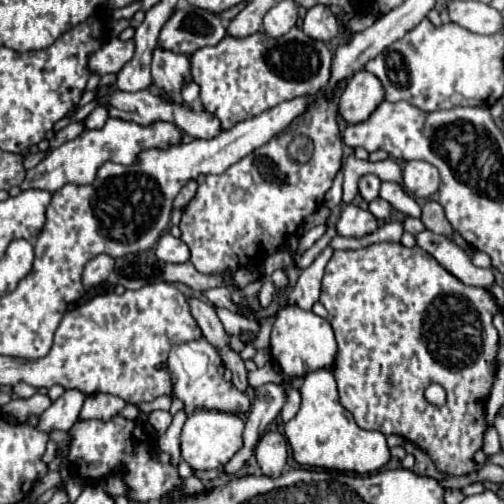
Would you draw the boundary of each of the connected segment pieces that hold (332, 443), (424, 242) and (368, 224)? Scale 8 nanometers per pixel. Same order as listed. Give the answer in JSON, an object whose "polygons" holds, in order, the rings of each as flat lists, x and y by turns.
{"polygons":[[[319,369,309,373,301,385,301,409,285,425,285,437,293,449,293,457,301,465,373,473,387,465,391,459,387,439,381,431,363,431,353,419,353,415,339,403,337,383,329,369]],[[423,231,417,235,417,245,433,255,451,275,455,275,465,285,485,287,489,289,495,283,491,269,481,269,471,263,467,253,453,243,453,239,445,235,437,235,433,231]],[[347,205,339,217,339,221,335,223,337,235,343,237,355,237,361,239,363,235,375,233,379,227,379,221,363,207,357,205]]]}

